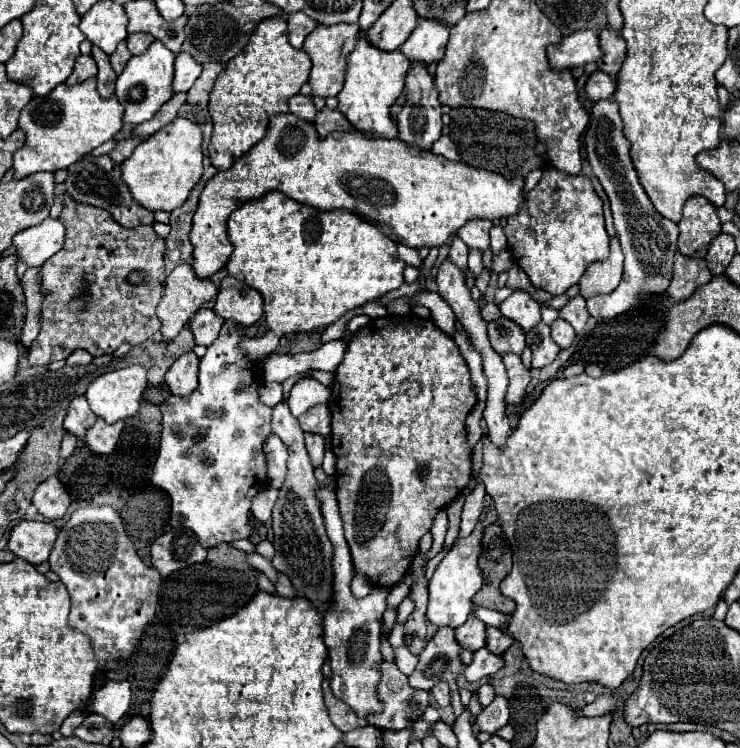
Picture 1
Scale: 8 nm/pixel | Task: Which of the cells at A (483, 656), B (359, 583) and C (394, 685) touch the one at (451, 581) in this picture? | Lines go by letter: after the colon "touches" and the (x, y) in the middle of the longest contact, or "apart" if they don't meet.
A: apart
B: apart
C: apart

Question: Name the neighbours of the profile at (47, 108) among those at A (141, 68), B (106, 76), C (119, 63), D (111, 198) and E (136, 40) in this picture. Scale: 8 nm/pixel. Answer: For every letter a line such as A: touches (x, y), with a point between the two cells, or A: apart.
A: touches (122, 106)
B: touches (98, 91)
C: apart
D: touches (79, 160)
E: apart

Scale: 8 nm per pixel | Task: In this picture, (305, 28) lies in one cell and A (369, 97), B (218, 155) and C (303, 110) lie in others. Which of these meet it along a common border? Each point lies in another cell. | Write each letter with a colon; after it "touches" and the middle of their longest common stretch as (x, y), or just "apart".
A: apart
B: touches (287, 35)
C: apart

